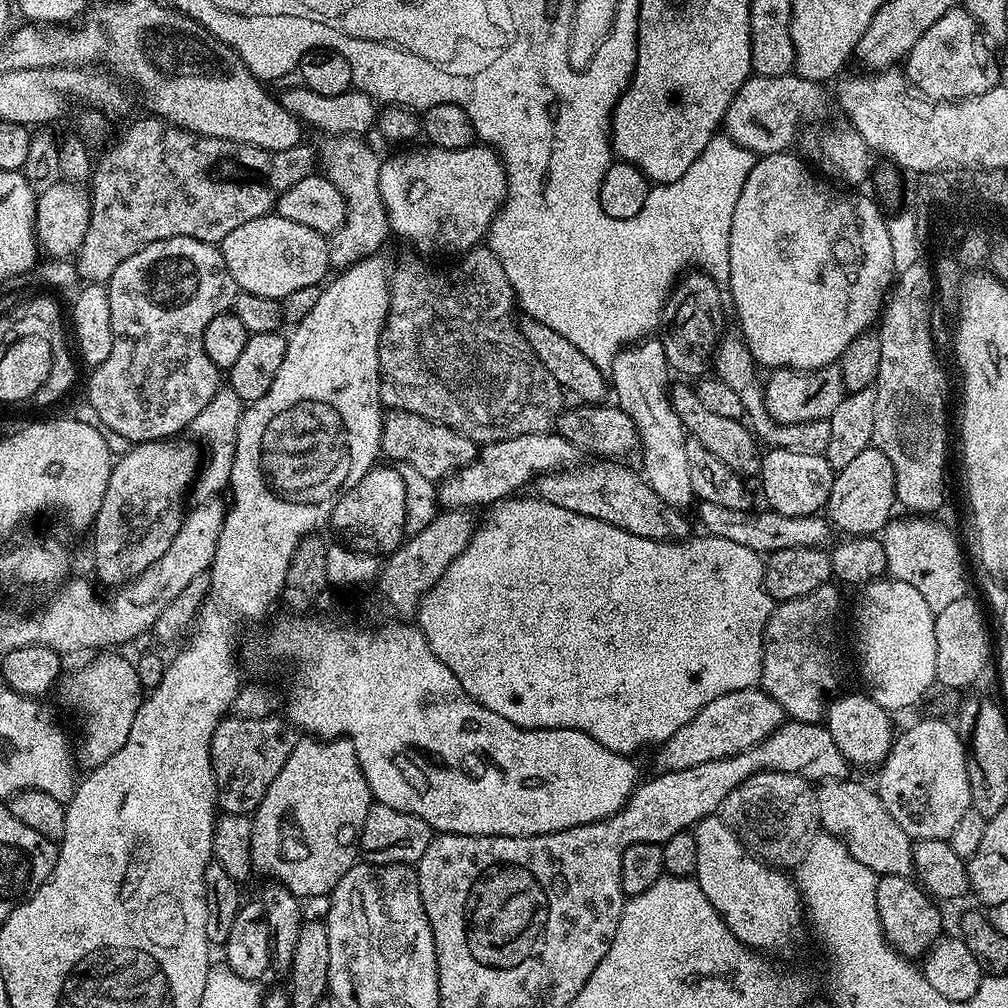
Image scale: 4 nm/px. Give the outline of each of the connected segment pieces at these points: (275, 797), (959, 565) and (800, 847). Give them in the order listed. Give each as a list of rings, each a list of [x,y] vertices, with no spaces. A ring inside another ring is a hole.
[[[323,738],[297,739],[286,766],[278,770],[278,778],[270,782],[266,798],[252,816],[252,867],[264,878],[285,884],[294,895],[327,897],[342,882],[344,875],[358,862],[358,845],[362,822],[374,803],[372,791],[362,774],[354,742],[347,738],[325,740]]]
[[[893,518],[882,529],[882,541],[886,552],[887,575],[894,580],[910,582],[922,598],[926,598],[926,606],[935,614],[946,610],[950,602],[958,602],[958,598],[969,595],[968,572],[964,569],[964,556],[960,553],[960,544],[956,536],[944,524],[939,524],[936,518],[908,518],[912,520],[899,520]]]
[[[759,772],[742,782],[722,802],[719,817],[732,831],[732,835],[744,843],[743,851],[758,857],[765,864],[781,870],[792,870],[803,865],[806,854],[812,851],[814,838],[821,831],[820,813],[816,810],[816,794],[805,776],[785,772]]]

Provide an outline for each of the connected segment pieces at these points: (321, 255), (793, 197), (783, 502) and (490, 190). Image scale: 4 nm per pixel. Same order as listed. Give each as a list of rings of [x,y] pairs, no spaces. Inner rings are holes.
[[[269,214],[230,230],[218,247],[239,291],[283,301],[286,294],[294,294],[302,286],[320,284],[325,279],[323,276],[330,272],[328,245],[325,233],[290,222],[290,218]]]
[[[791,151],[775,152],[757,159],[746,178],[746,186],[742,186],[742,194],[738,194],[738,206],[734,206],[734,222],[730,222],[730,286],[727,289],[730,293],[730,304],[731,307],[732,304],[736,307],[736,316],[740,319],[738,323],[740,335],[748,344],[755,363],[760,366],[765,364],[765,369],[768,370],[778,368],[807,370],[825,368],[828,364],[837,363],[846,346],[850,346],[850,342],[854,342],[858,334],[869,331],[877,323],[886,303],[886,297],[894,284],[894,261],[890,248],[890,235],[887,234],[888,220],[885,214],[883,216],[880,213],[881,205],[868,196],[859,196],[856,193],[859,191],[841,190],[833,186],[827,179],[817,175],[799,155],[796,155],[797,157],[792,155]]]
[[[769,447],[760,457],[758,483],[769,509],[790,516],[815,516],[828,507],[834,469],[818,454],[798,454],[798,450]]]
[[[473,143],[471,148],[446,150],[424,146],[421,152],[404,152],[401,156],[385,159],[380,166],[380,193],[384,209],[388,212],[388,226],[404,240],[409,240],[424,252],[456,252],[463,254],[477,247],[487,237],[492,219],[504,204],[508,183],[504,164],[495,148]]]

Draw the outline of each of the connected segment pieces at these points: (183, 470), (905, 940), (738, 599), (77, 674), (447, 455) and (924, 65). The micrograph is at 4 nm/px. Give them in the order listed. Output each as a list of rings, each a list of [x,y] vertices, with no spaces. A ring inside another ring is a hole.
[[[184,439],[133,443],[128,453],[113,463],[110,482],[106,482],[106,498],[102,498],[96,523],[90,529],[95,579],[101,585],[128,583],[158,562],[170,542],[174,542],[174,534],[178,534],[186,515],[184,495],[195,485],[202,465],[201,449],[191,439]]]
[[[907,876],[879,877],[876,882],[876,893],[878,894],[878,918],[882,922],[884,937],[888,939],[888,943],[904,956],[909,958],[923,957],[942,935],[940,912],[936,909],[938,907],[937,901],[929,896],[915,879]]]
[[[532,494],[523,496],[491,505],[489,512],[492,513],[485,518],[484,525],[481,523],[475,529],[464,552],[450,562],[446,574],[442,574],[440,581],[428,591],[418,609],[418,627],[430,650],[434,650],[434,654],[450,666],[470,699],[486,706],[486,710],[494,710],[494,714],[502,714],[502,718],[514,722],[514,726],[519,728],[581,732],[599,747],[632,756],[647,744],[659,746],[669,740],[674,730],[682,730],[682,726],[710,706],[714,698],[759,685],[764,657],[764,627],[774,607],[772,595],[764,585],[761,553],[709,534],[693,535],[679,542],[638,538],[638,534],[618,530],[618,526],[610,526],[598,518],[586,518],[582,514],[562,510],[562,506],[554,506]]]
[[[116,650],[101,651],[91,657],[93,660],[89,664],[74,669],[69,676],[68,673],[61,675],[58,681],[61,702],[73,708],[80,719],[78,764],[84,770],[102,766],[110,754],[118,754],[118,750],[126,746],[126,738],[130,738],[130,726],[134,726],[134,718],[138,718],[138,710],[146,695],[135,663],[118,653]]]
[[[389,411],[384,418],[380,451],[389,456],[397,465],[409,464],[422,474],[422,477],[439,482],[444,477],[466,466],[476,457],[478,445],[466,434],[458,434],[458,430],[450,430],[450,426],[442,426],[433,420],[422,418],[409,412]]]
[[[960,6],[951,8],[914,42],[914,50],[906,57],[909,85],[932,101],[957,101],[986,94],[1002,80],[996,56],[991,51],[995,52],[971,14]]]

